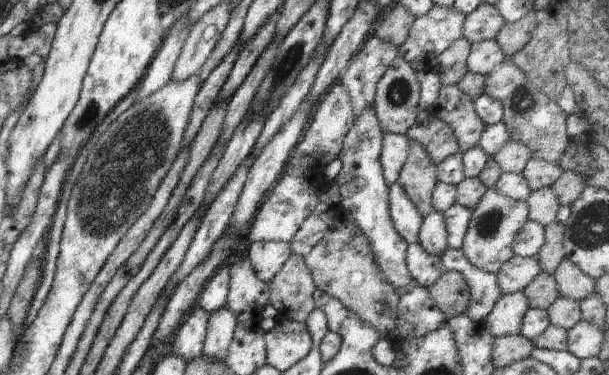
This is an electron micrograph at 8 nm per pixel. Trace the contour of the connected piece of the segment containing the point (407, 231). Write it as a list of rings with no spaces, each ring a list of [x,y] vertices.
[[[398,182],[389,185],[389,211],[394,228],[407,244],[418,243],[423,216]]]

